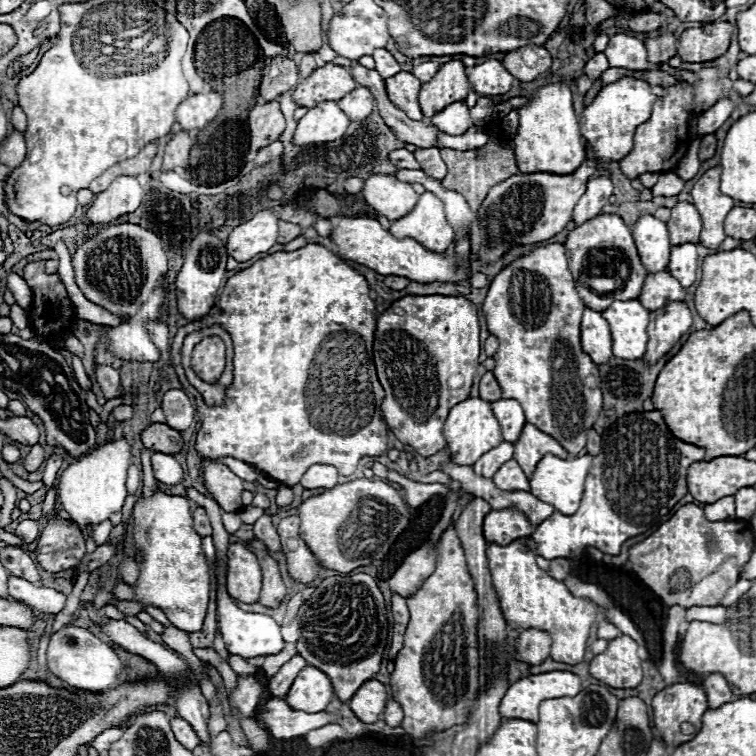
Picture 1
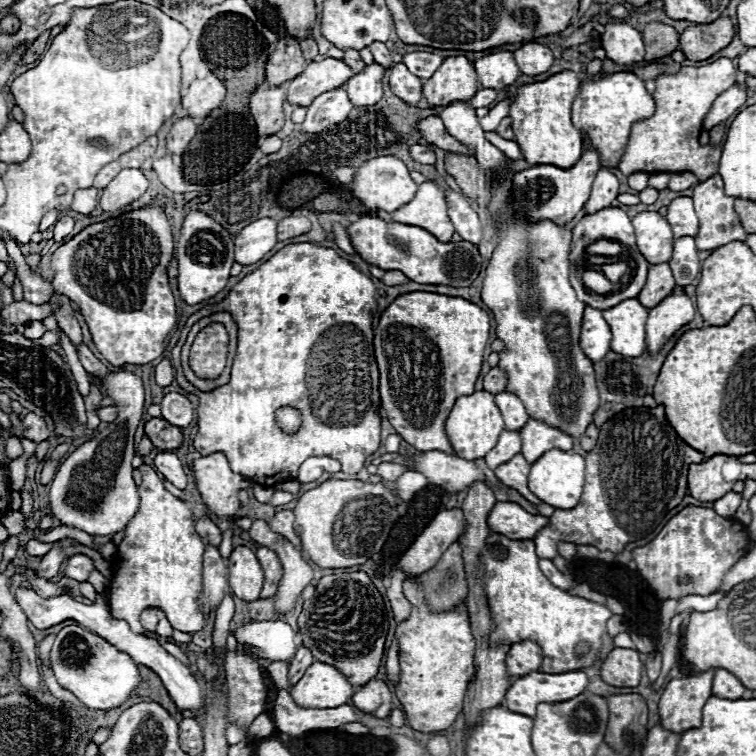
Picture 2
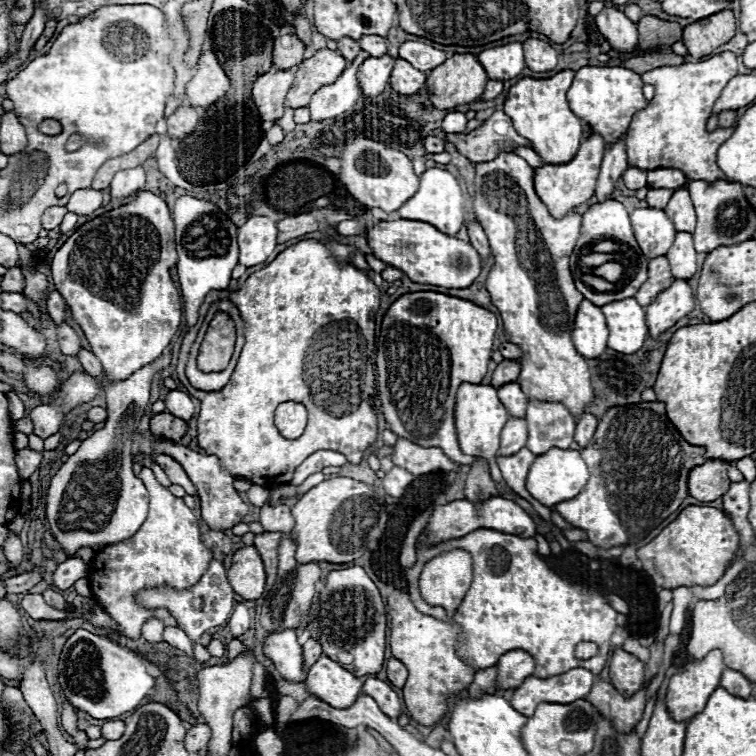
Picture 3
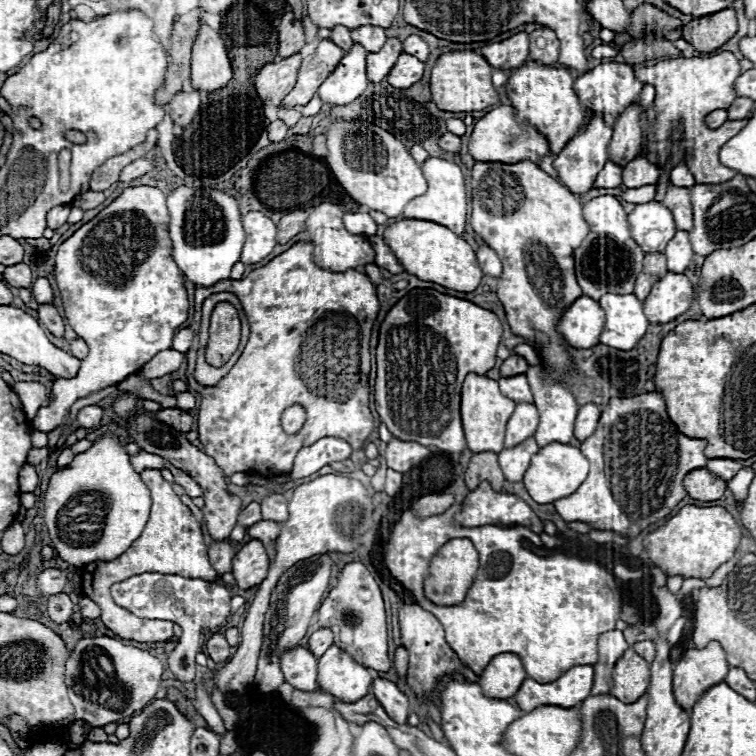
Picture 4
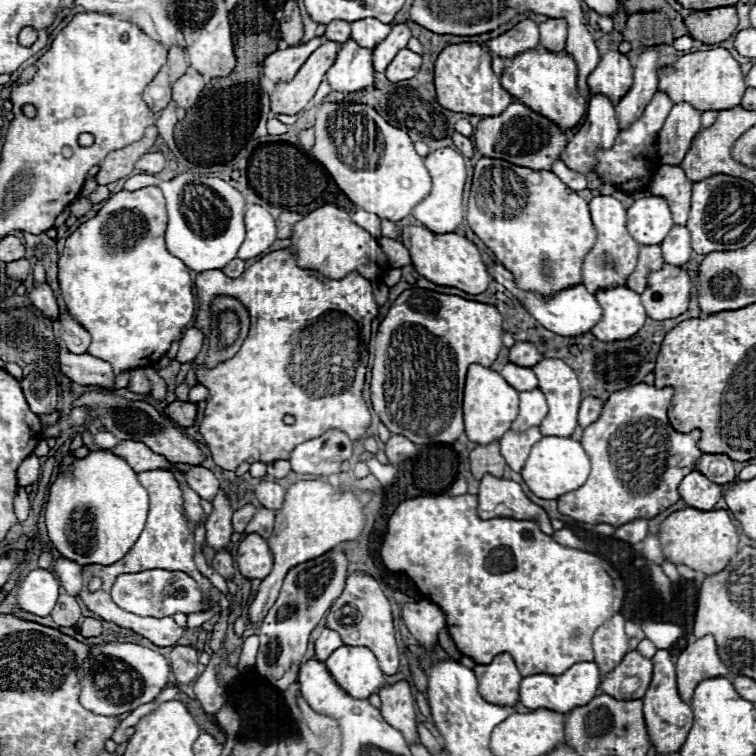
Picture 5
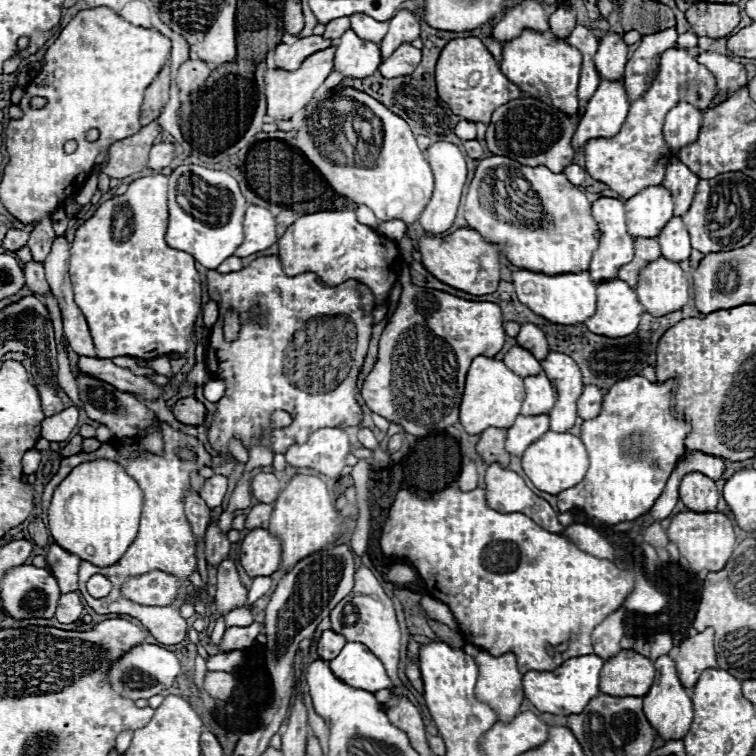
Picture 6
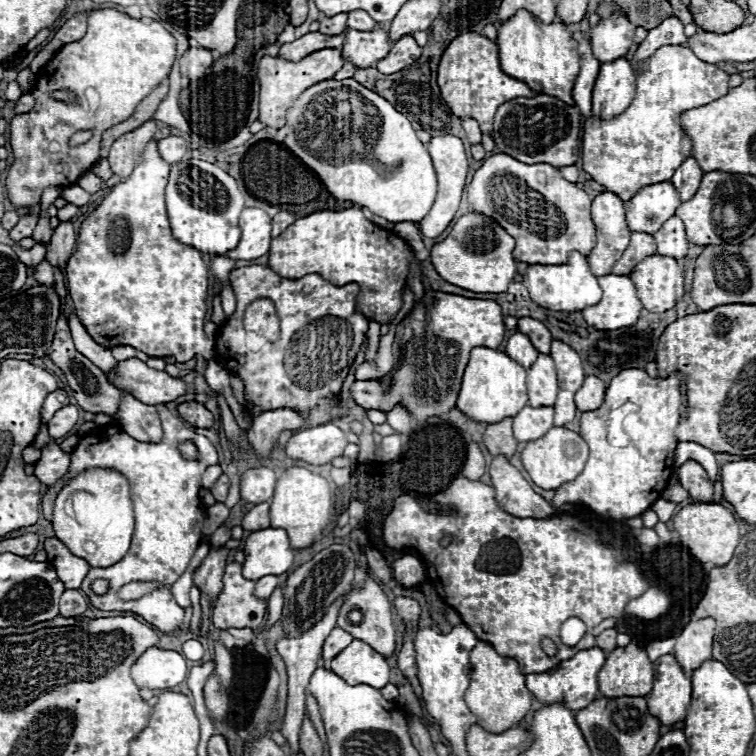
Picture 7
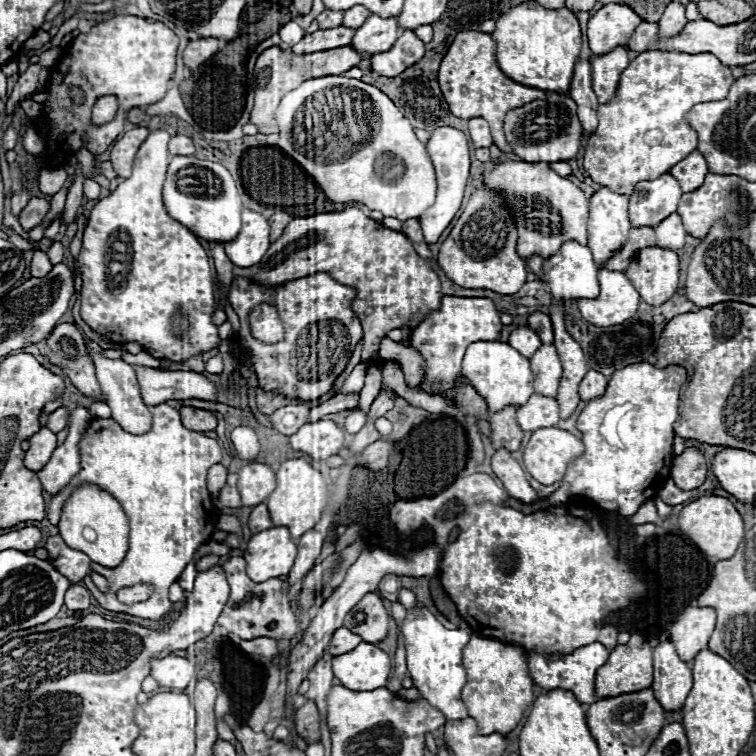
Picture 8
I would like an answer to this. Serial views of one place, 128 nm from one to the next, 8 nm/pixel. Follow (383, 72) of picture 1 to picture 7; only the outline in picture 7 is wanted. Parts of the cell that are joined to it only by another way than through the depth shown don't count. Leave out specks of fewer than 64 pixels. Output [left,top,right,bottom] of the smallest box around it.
[348,10,378,32]

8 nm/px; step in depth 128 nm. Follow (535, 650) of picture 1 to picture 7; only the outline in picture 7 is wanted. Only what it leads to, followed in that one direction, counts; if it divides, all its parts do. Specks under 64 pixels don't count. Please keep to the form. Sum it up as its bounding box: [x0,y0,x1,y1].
[466,642,532,732]

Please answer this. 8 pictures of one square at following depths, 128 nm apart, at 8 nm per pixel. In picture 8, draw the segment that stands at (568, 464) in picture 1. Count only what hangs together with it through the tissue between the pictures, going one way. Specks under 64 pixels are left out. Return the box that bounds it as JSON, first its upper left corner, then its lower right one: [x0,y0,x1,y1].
[524,426,584,484]

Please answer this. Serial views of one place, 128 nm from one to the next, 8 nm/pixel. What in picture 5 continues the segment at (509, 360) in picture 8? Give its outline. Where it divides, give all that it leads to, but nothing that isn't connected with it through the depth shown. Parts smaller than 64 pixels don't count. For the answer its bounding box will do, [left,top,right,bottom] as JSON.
[464,364,518,444]

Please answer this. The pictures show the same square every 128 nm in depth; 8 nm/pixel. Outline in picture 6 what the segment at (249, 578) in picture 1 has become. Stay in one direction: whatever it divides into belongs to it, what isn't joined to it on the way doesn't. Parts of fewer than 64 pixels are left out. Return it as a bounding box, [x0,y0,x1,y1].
[240,528,282,578]

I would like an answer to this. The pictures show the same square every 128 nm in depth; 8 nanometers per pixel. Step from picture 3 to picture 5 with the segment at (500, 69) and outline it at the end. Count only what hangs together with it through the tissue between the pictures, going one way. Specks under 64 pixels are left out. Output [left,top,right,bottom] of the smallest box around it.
[486,18,540,58]

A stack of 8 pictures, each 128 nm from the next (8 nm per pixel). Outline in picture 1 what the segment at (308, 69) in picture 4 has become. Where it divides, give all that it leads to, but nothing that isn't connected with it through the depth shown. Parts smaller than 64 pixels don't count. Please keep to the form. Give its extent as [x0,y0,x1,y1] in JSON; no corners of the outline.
[292,62,356,108]

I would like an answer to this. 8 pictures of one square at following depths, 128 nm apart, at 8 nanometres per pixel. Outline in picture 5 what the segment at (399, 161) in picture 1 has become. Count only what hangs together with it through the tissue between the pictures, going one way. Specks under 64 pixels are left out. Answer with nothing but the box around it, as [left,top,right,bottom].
[452,134,476,158]

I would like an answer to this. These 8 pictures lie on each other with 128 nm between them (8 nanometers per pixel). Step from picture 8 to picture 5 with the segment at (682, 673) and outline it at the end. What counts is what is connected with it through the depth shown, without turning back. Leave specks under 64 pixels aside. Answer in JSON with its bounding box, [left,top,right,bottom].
[644,650,692,754]

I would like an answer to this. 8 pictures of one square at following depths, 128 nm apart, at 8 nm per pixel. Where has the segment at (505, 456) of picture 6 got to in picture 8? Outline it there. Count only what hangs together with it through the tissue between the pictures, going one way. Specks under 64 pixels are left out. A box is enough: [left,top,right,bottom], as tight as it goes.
[490,406,524,452]

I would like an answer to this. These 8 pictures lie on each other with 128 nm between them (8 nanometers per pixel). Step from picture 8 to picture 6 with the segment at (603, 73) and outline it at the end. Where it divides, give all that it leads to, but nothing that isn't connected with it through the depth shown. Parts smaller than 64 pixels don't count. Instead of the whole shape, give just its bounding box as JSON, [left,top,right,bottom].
[572,80,630,150]

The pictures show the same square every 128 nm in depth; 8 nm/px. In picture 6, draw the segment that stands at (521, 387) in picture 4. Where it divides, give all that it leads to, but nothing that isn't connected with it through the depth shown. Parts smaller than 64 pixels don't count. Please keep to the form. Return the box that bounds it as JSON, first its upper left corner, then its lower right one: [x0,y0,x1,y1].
[504,344,542,378]

